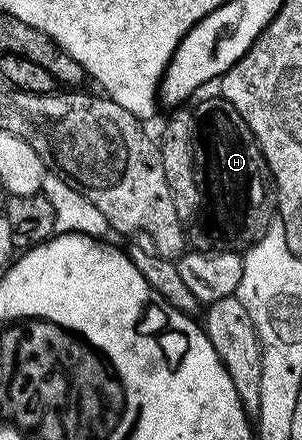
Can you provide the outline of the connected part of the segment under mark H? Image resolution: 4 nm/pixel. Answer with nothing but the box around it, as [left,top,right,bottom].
[191,94,275,253]

